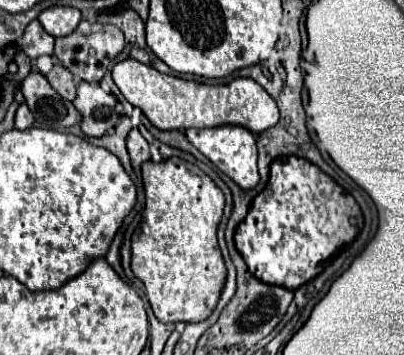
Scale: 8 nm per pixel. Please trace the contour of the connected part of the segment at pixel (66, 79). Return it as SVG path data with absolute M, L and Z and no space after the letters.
M54 65L52 71L46 75L48 83L68 101L72 101L76 97L76 85L74 85L74 79L72 75L66 71L66 67L62 65Z

